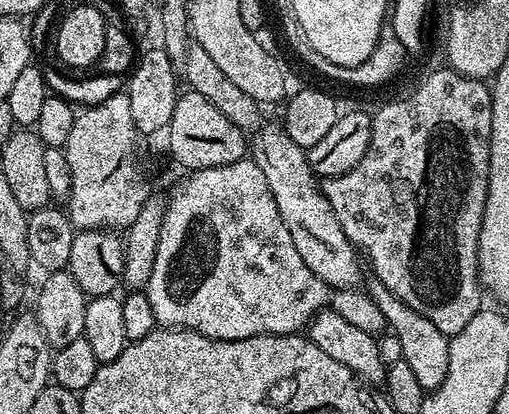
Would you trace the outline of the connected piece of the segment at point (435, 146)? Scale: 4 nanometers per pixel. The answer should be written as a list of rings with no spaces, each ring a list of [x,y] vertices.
[[[442,67],[442,72],[433,72],[410,96],[402,100],[393,100],[382,106],[378,112],[372,113],[371,142],[367,142],[367,152],[359,158],[357,165],[338,176],[330,176],[320,181],[321,192],[331,202],[331,210],[335,210],[335,218],[339,218],[339,226],[343,226],[343,234],[347,234],[350,244],[362,257],[369,259],[373,267],[375,280],[387,286],[391,294],[401,299],[427,318],[448,338],[459,334],[467,322],[483,308],[483,285],[477,271],[477,255],[479,254],[479,230],[483,226],[483,210],[487,202],[487,186],[489,185],[489,163],[491,162],[491,110],[493,94],[490,85],[484,80],[476,80],[470,76],[460,76],[452,68]]]

